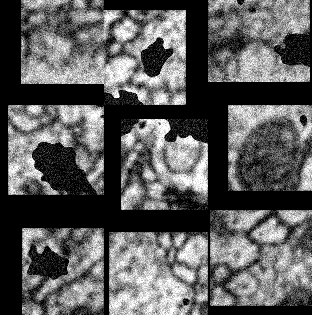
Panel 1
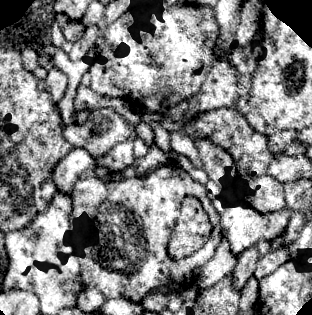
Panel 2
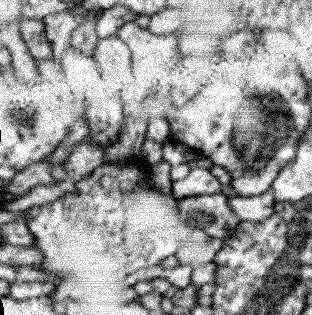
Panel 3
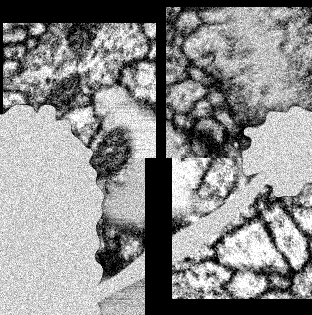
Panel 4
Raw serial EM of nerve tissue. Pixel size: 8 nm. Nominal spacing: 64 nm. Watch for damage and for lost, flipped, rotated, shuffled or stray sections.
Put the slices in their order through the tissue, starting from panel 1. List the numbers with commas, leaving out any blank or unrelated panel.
1, 4, 3, 2

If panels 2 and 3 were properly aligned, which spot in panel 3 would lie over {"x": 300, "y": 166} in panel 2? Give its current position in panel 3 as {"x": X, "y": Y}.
{"x": 63, "y": 55}

